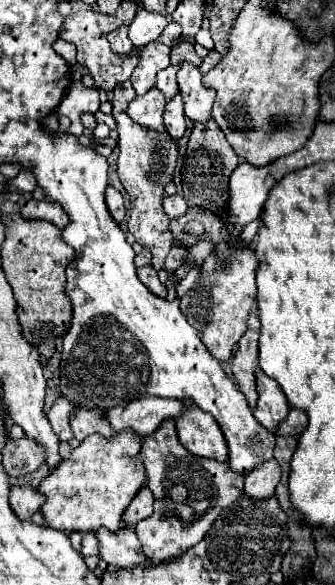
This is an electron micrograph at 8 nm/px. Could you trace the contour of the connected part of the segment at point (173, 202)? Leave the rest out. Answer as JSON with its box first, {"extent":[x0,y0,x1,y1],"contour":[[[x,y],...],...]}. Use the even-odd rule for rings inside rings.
{"extent":[163,195,187,219],"contour":[[[171,195],[171,197],[165,197],[165,199],[163,199],[163,209],[165,209],[165,213],[167,213],[171,219],[181,217],[181,215],[185,215],[185,211],[187,211],[187,201],[185,201],[181,195]]]}

